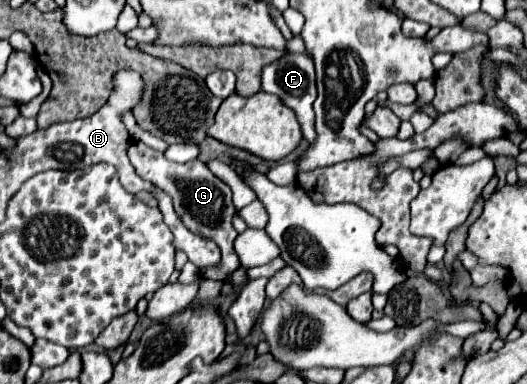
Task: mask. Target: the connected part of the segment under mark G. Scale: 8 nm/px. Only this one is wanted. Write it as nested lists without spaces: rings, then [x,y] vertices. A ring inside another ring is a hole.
[[[132,142],[128,148],[128,158],[140,178],[158,186],[158,190],[166,192],[172,198],[174,210],[188,230],[192,230],[204,238],[210,238],[220,246],[222,260],[218,266],[212,268],[214,276],[204,276],[204,278],[226,280],[226,276],[238,268],[238,256],[232,246],[234,238],[238,236],[238,232],[232,228],[232,216],[236,214],[236,210],[232,206],[232,192],[230,192],[228,184],[224,184],[220,178],[216,178],[204,162],[190,160],[186,164],[176,164],[176,162],[170,162],[162,152],[156,152],[150,146],[146,146],[144,142]]]

